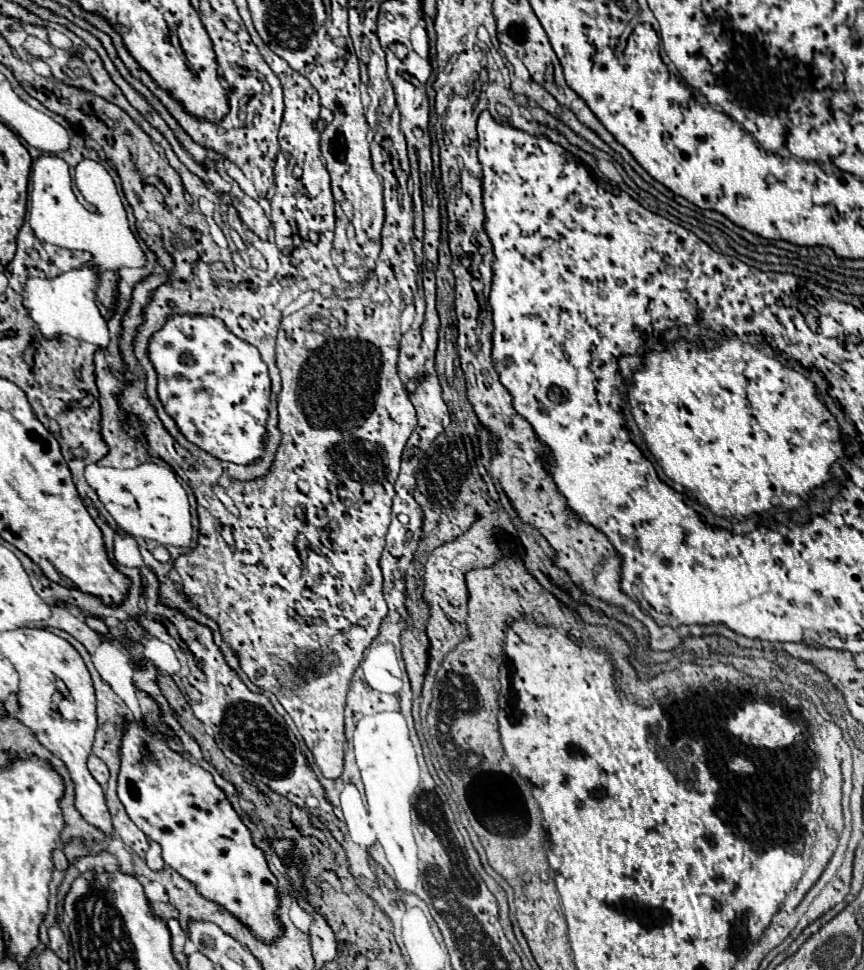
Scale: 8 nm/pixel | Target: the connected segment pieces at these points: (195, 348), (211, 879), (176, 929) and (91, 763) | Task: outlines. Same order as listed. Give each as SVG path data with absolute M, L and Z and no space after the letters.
M178 314L148 340L148 358L158 374L158 398L178 430L198 448L232 464L254 464L264 454L264 434L270 404L270 376L258 350L234 336L216 316Z
M126 722L124 738L122 738L122 766L118 774L118 798L124 804L128 816L134 824L150 838L162 846L162 856L168 866L172 866L178 874L198 886L198 892L224 906L228 912L238 916L256 938L264 942L272 942L282 934L282 926L274 918L274 910L278 908L278 892L276 878L270 872L264 854L254 846L250 830L242 824L226 794L214 784L212 776L202 770L198 764L184 758L180 752L172 750L162 740L172 740L170 736L154 734L148 726Z
M170 918L166 924L168 924L170 936L172 936L172 952L174 952L174 954L178 954L178 952L182 952L182 950L184 950L184 944L186 944L186 940L188 940L188 938L186 938L184 930L180 928L178 920Z
M90 756L90 758L88 758L88 770L90 770L90 774L96 778L96 782L98 782L100 786L106 786L106 782L108 782L108 778L110 778L110 772L108 772L106 764L104 764L98 756Z

